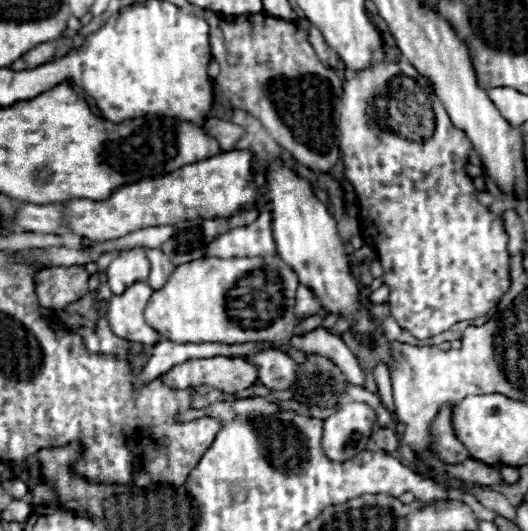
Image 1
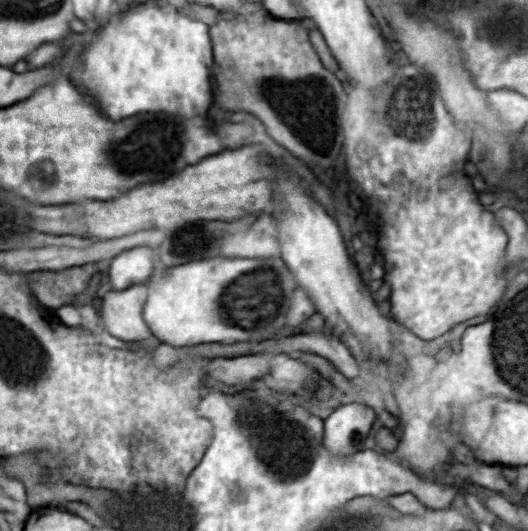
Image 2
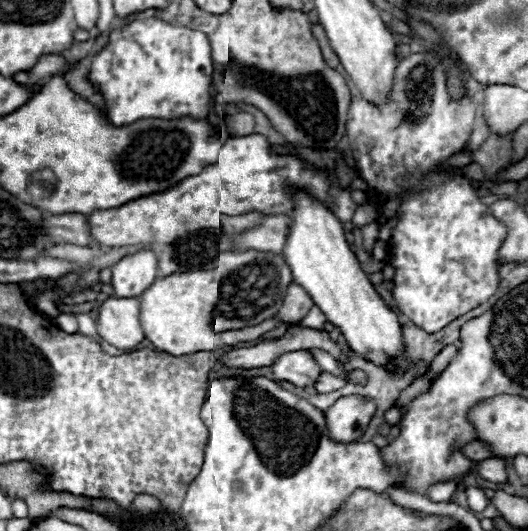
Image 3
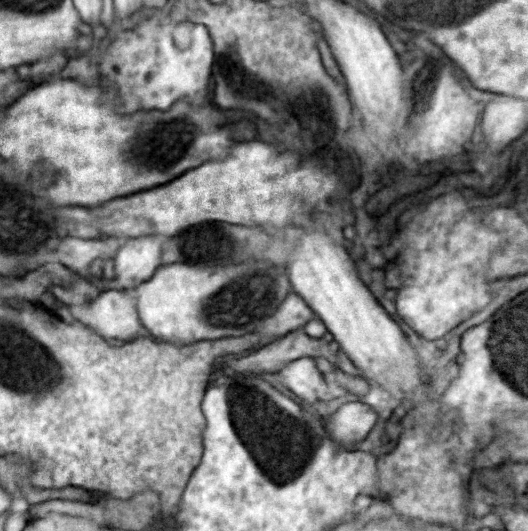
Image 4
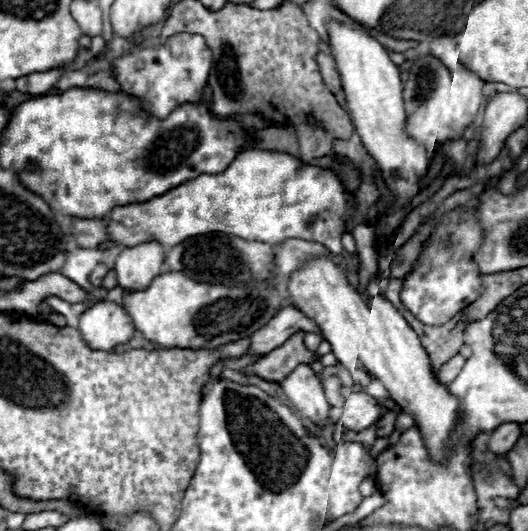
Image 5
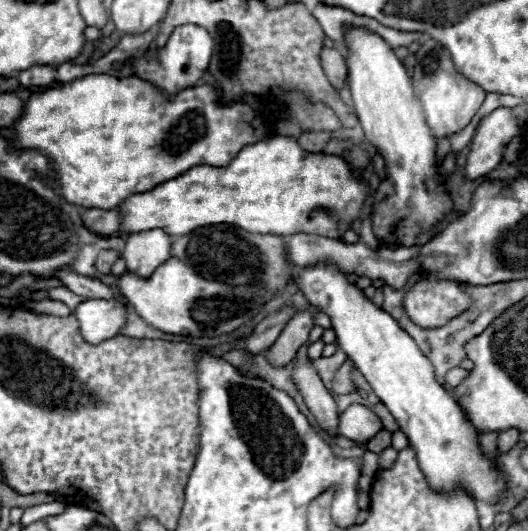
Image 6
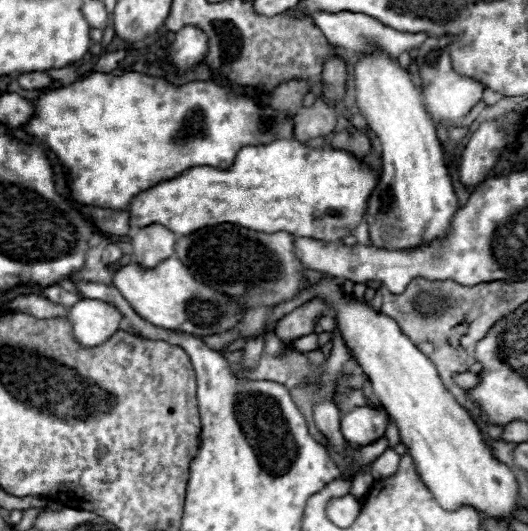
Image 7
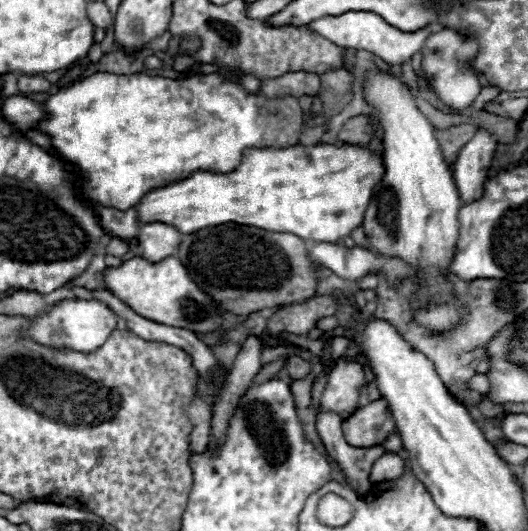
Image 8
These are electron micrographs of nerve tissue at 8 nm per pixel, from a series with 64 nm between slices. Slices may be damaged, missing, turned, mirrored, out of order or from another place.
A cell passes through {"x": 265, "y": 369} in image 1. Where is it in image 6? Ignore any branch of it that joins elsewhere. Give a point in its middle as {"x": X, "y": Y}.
{"x": 319, "y": 402}

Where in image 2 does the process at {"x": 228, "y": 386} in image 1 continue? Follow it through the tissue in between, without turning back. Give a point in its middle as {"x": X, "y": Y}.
{"x": 242, "y": 370}

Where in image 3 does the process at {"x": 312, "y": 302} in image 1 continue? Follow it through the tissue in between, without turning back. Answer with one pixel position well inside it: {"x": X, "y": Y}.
{"x": 298, "y": 304}

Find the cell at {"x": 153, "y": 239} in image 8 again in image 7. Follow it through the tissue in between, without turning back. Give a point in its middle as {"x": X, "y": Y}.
{"x": 155, "y": 244}

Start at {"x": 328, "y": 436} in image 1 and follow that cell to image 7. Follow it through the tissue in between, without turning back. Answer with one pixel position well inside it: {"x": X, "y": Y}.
{"x": 363, "y": 426}

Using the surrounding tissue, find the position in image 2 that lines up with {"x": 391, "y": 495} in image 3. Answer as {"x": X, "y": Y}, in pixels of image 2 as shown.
{"x": 391, "y": 503}

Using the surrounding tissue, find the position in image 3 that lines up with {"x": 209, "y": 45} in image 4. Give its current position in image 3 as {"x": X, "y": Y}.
{"x": 209, "y": 53}

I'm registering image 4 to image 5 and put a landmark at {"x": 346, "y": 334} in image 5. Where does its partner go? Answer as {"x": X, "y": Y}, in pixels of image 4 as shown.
{"x": 348, "y": 324}

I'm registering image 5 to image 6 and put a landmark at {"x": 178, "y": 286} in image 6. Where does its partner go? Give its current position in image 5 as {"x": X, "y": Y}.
{"x": 176, "y": 296}

